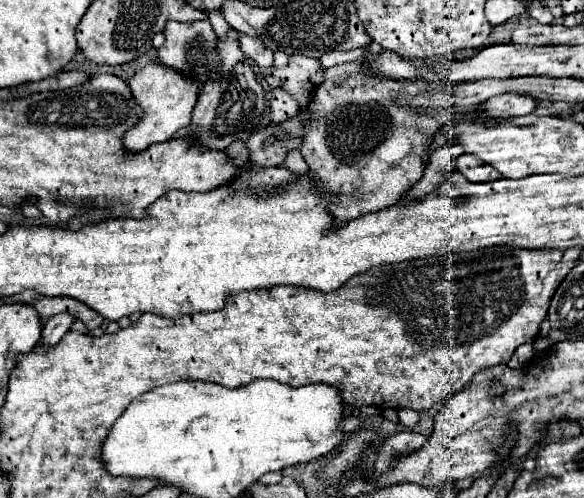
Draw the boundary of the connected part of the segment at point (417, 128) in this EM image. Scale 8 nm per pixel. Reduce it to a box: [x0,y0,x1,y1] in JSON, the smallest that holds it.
[301,63,455,221]

